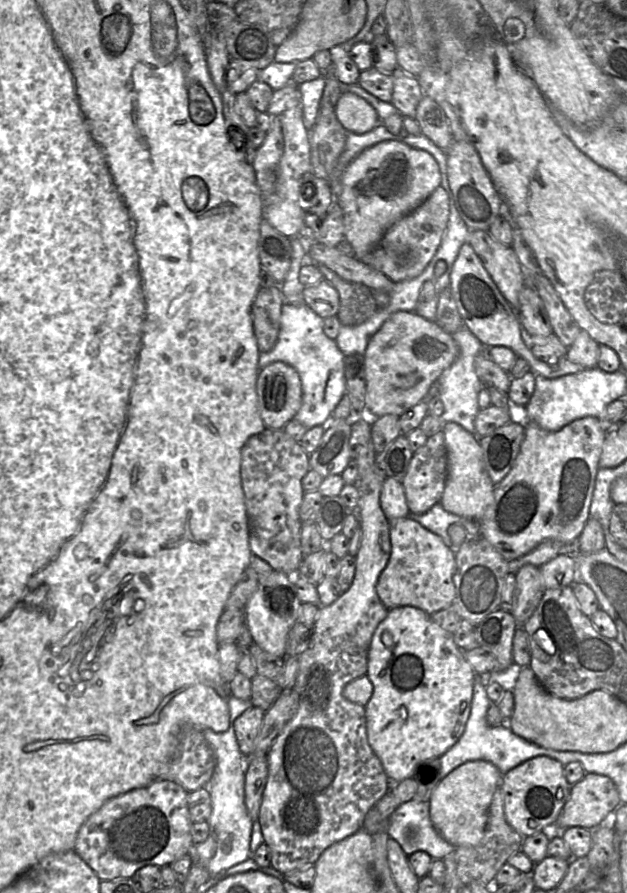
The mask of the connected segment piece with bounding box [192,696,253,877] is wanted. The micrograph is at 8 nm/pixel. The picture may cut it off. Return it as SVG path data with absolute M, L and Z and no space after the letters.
M233 696L229 698L229 728L222 733L210 729L203 731L206 741L209 743L216 761L213 775L206 784L210 798L212 811L207 822L209 824L208 838L194 846L193 857L209 872L210 877L229 869L230 867L251 858L250 841L253 820L250 818L245 805L245 771L247 759L240 752L234 723L246 710L253 707L250 700L240 700Z

